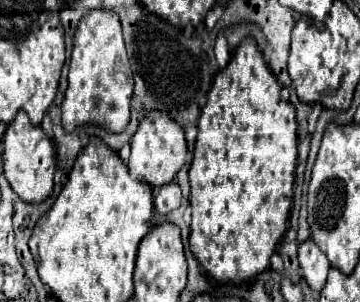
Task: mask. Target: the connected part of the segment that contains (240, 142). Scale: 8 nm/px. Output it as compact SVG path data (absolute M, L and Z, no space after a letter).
M246 37L224 69L214 77L198 119L198 137L190 165L190 249L216 281L250 281L270 265L270 255L286 231L298 159L294 107L280 97L280 85L268 69L256 41Z

